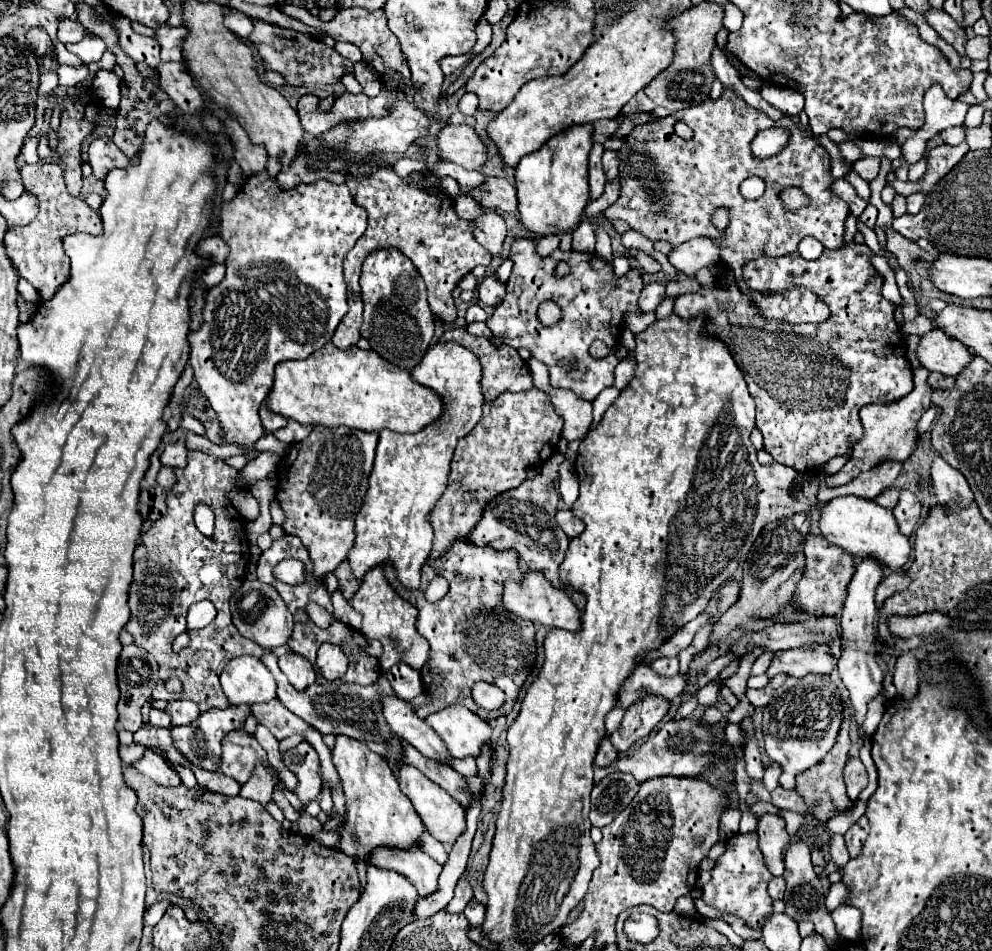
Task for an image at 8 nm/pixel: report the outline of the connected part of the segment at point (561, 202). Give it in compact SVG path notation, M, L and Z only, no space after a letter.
M572 125L552 135L538 151L524 155L516 165L516 189L520 223L536 235L560 235L574 229L590 201L588 153L592 149L592 125Z

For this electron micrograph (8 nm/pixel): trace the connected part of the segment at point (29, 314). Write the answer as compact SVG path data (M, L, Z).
M20 294L18 299L16 299L16 303L18 303L18 309L20 309L20 323L30 323L32 317L36 315L36 303L24 301Z

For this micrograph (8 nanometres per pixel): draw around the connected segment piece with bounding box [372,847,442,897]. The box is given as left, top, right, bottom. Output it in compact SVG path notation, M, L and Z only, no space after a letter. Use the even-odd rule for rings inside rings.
M382 847L372 853L372 865L392 869L408 877L420 897L428 897L428 893L434 893L438 889L438 877L442 871L442 867L420 849L398 851Z

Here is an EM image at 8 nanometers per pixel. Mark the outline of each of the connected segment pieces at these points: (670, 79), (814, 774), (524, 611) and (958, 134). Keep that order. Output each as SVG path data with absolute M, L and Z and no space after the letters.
M710 1L694 5L692 9L684 11L680 17L672 19L670 27L674 29L674 37L676 37L674 61L666 71L662 71L644 89L644 93L658 107L664 107L664 109L676 113L680 109L700 105L710 97L710 89L716 79L710 57L712 57L712 49L716 45L716 33L722 29L722 19L724 19L724 7L718 3L710 3Z
M844 709L844 723L842 723L842 729L838 733L836 745L830 749L830 753L816 767L796 775L796 789L804 797L804 803L808 803L808 809L810 809L812 817L818 821L816 825L824 825L828 821L830 813L836 813L836 811L848 813L848 811L852 811L852 801L846 797L846 787L844 787L844 779L842 779L842 771L844 771L846 761L848 761L848 749L850 749L848 709Z
M528 571L522 579L522 583L514 583L508 581L504 585L504 595L502 595L502 603L508 611L512 611L514 615L528 619L532 623L544 625L546 629L556 627L556 629L566 629L566 631L574 631L580 629L580 611L578 607L572 603L570 597L566 597L566 593L562 593L560 589L548 585L550 581L544 579L542 573L532 573Z
M960 125L960 127L952 127L952 129L946 129L946 131L942 131L940 133L940 137L944 139L944 143L946 145L958 145L960 141L964 141L964 125Z

